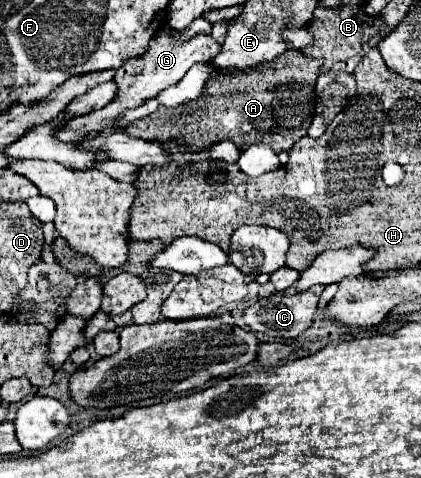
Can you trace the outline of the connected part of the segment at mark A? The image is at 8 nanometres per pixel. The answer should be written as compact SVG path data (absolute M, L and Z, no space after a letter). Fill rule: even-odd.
M290 49L280 59L274 59L272 63L248 67L248 69L214 69L212 79L208 81L208 87L204 87L204 95L192 103L184 103L180 107L164 107L160 105L154 113L132 121L126 127L128 135L144 137L144 139L156 139L156 141L176 141L186 145L190 151L202 151L218 141L230 139L240 151L244 151L248 145L262 143L268 135L264 133L280 133L282 135L282 149L292 147L300 137L306 135L306 129L310 127L312 115L314 115L314 85L318 77L318 65L316 61L308 61L302 51Z

